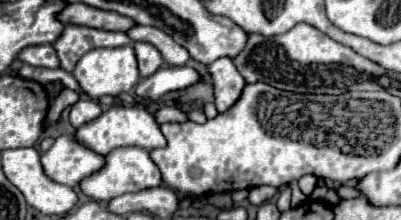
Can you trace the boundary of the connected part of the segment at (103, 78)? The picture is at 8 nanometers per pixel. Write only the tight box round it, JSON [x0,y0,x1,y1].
[74,46,140,100]

